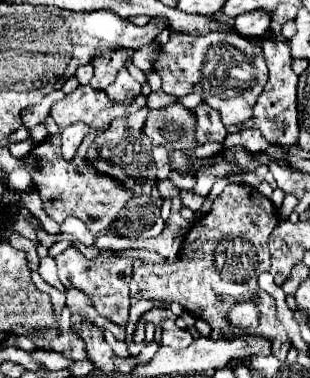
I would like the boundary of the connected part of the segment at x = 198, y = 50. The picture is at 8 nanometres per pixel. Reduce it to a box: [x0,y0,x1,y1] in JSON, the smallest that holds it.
[153,29,269,127]

